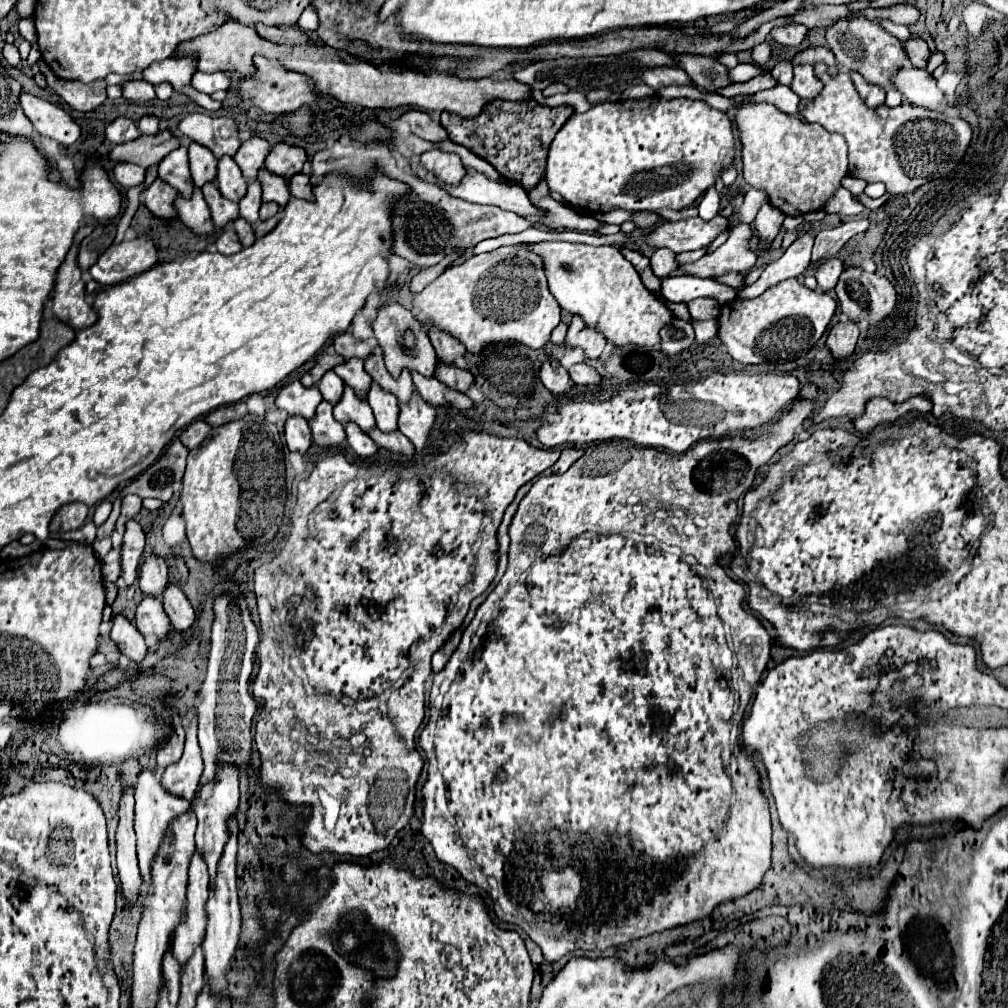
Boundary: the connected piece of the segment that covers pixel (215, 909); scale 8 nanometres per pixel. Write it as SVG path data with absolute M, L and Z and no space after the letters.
M236 817L228 819L228 841L224 845L222 857L216 867L216 877L210 883L210 895L206 901L206 939L202 941L204 957L206 957L206 969L210 971L210 979L214 979L214 987L228 987L226 983L226 969L230 967L230 959L234 955L238 935L240 935L240 903L238 903L238 891L236 891L236 835L238 835L238 823Z

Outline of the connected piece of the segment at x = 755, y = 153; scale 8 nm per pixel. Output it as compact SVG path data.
M742 101L736 107L736 129L742 143L746 183L764 189L770 203L786 215L822 209L848 173L848 151L842 135L806 123L798 115L782 113L776 105Z

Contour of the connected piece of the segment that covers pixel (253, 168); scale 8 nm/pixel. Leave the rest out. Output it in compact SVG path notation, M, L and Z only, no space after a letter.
M252 137L242 143L238 153L234 155L234 161L238 163L246 179L256 179L258 171L264 169L264 159L268 153L270 153L270 143L260 137Z

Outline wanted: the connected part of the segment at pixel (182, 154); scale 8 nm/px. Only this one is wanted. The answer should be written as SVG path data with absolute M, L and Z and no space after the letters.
M178 147L166 155L166 159L160 161L158 177L166 183L170 183L184 199L192 197L194 183L190 179L190 169L188 169L188 149Z

